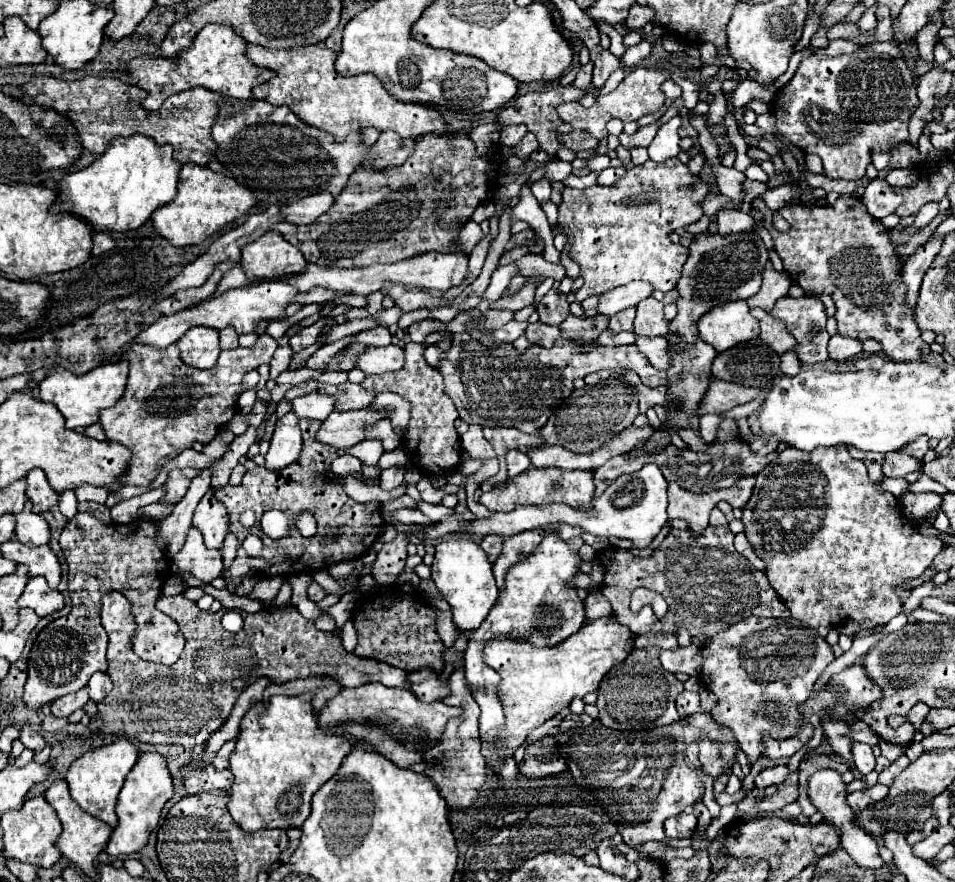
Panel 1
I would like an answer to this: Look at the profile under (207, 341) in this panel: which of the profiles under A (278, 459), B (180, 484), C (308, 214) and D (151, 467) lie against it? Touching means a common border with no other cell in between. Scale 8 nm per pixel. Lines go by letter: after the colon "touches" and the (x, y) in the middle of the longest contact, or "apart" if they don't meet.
A: apart
B: apart
C: apart
D: touches (192, 365)

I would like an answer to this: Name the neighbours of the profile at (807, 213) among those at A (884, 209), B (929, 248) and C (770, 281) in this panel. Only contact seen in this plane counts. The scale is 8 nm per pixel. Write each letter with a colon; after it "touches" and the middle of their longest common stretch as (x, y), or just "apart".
A: touches (867, 211)
B: touches (904, 291)
C: touches (789, 276)

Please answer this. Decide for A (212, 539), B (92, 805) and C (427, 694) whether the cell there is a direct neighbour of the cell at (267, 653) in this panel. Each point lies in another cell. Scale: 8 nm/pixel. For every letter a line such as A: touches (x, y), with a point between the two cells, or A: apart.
A: apart
B: touches (126, 738)
C: touches (409, 681)

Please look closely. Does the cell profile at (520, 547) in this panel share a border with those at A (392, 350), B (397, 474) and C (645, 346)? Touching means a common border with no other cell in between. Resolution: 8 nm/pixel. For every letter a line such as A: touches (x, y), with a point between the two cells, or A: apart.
A: apart
B: apart
C: apart

